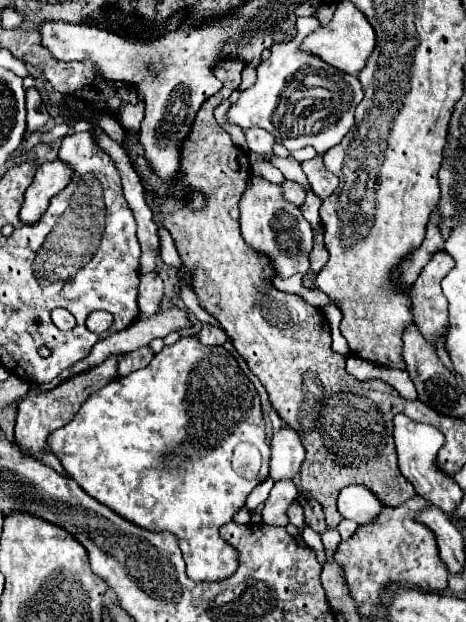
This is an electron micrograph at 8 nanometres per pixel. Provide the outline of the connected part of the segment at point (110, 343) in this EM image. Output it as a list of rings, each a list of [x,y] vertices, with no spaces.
[[[179,307],[163,309],[163,311],[159,311],[159,313],[155,313],[153,317],[147,317],[147,319],[137,319],[131,327],[119,331],[117,335],[111,335],[111,337],[99,341],[99,343],[91,349],[91,353],[89,353],[85,359],[81,359],[79,363],[75,363],[75,367],[69,367],[69,371],[63,371],[63,375],[59,375],[59,379],[53,379],[51,383],[41,385],[39,389],[41,389],[41,391],[51,391],[51,389],[55,389],[59,383],[63,383],[63,381],[67,381],[67,379],[71,379],[71,377],[75,377],[75,375],[79,375],[79,373],[83,373],[83,371],[89,371],[89,369],[97,367],[99,363],[103,363],[103,361],[105,361],[107,357],[111,357],[111,355],[121,357],[121,355],[125,355],[125,353],[129,353],[129,351],[135,351],[135,349],[139,349],[139,347],[149,345],[155,337],[161,337],[161,339],[163,339],[163,337],[167,337],[169,333],[181,331],[181,329],[187,329],[187,327],[191,327],[189,313],[187,313],[185,309],[179,309]]]

